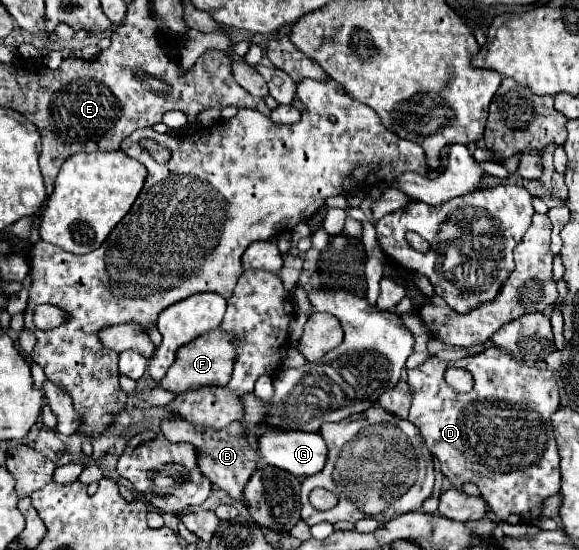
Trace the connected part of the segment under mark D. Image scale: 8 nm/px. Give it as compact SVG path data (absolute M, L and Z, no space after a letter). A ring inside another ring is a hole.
M490 347L478 355L470 355L458 361L442 361L438 357L426 359L420 367L408 371L408 383L412 389L412 409L408 421L414 423L432 455L440 459L442 473L454 487L474 483L490 509L506 521L510 513L518 513L522 519L536 519L540 505L546 497L560 493L560 457L550 425L550 415L560 407L558 385L548 369L536 369L514 361L506 351ZM448 367L464 367L474 375L474 387L470 393L456 393L444 381Z

